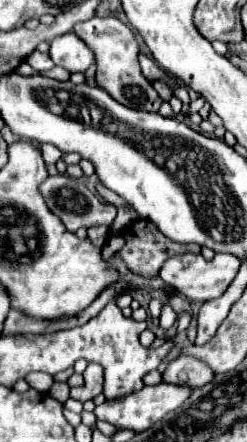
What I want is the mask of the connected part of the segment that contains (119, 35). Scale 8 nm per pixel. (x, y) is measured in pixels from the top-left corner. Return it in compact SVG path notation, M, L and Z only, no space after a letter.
M93 17L89 21L77 23L73 27L73 33L95 53L97 83L109 95L113 95L113 99L125 103L125 107L133 107L139 111L159 111L159 95L139 69L139 47L133 31L125 23L121 23L117 17Z

